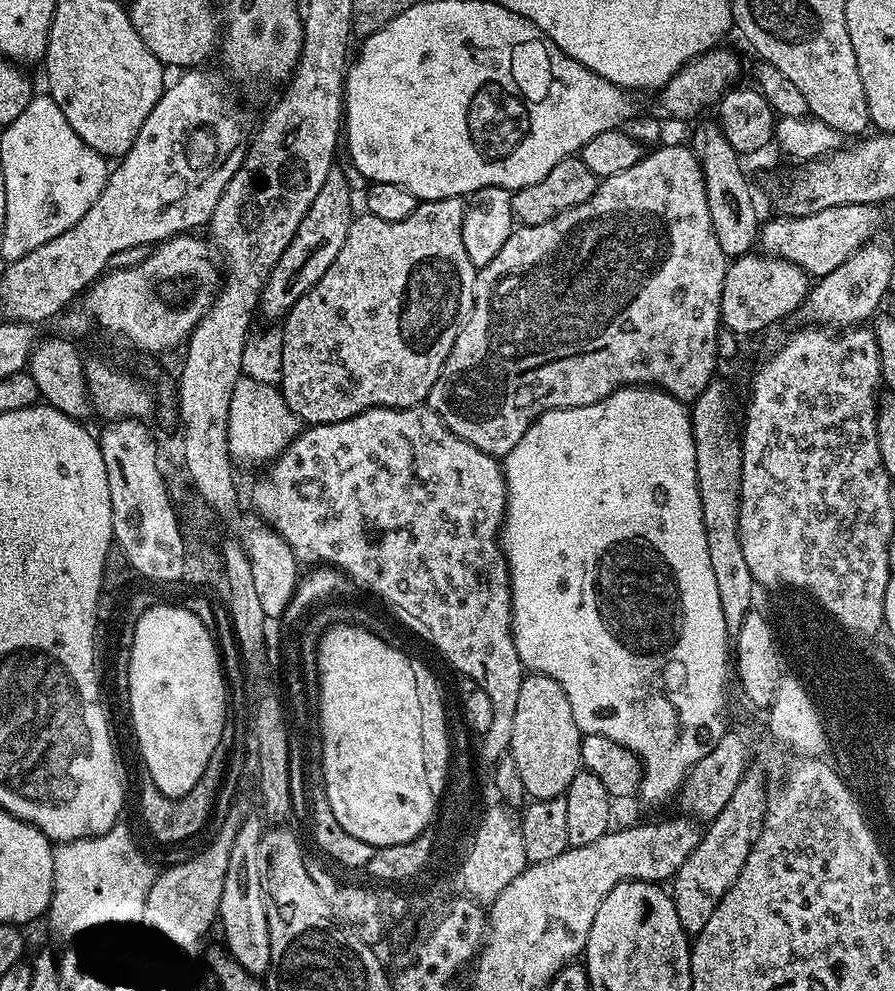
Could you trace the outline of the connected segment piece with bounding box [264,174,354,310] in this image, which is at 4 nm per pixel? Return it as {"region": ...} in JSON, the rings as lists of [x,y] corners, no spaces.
{"region":[[[328,175],[323,182],[317,196],[310,202],[297,226],[296,236],[293,237],[286,250],[273,266],[272,273],[264,289],[268,291],[265,298],[270,302],[269,307],[290,309],[302,294],[306,293],[316,284],[318,278],[330,268],[330,262],[338,256],[342,242],[346,240],[348,228],[354,219],[352,212],[352,192],[348,189],[348,180],[340,176]]]}

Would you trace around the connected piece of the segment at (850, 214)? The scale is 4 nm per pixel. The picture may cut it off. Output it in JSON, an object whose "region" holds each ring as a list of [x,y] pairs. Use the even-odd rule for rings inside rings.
{"region":[[[869,204],[836,205],[811,216],[798,217],[798,226],[790,218],[788,252],[784,258],[799,265],[809,277],[819,278],[828,275],[859,251],[861,241],[868,230],[872,231],[872,225],[876,224],[878,219],[876,212],[870,209]],[[804,236],[814,236],[814,238],[810,238],[812,242],[808,242]]]}

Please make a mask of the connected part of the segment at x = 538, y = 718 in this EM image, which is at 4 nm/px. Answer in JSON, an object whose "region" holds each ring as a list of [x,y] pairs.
{"region":[[[528,674],[522,686],[515,689],[512,706],[510,757],[516,767],[515,778],[522,780],[525,793],[533,801],[561,799],[582,768],[582,733],[574,722],[574,710],[570,710],[568,695],[562,686],[558,686],[558,682],[554,682],[554,678]]]}

